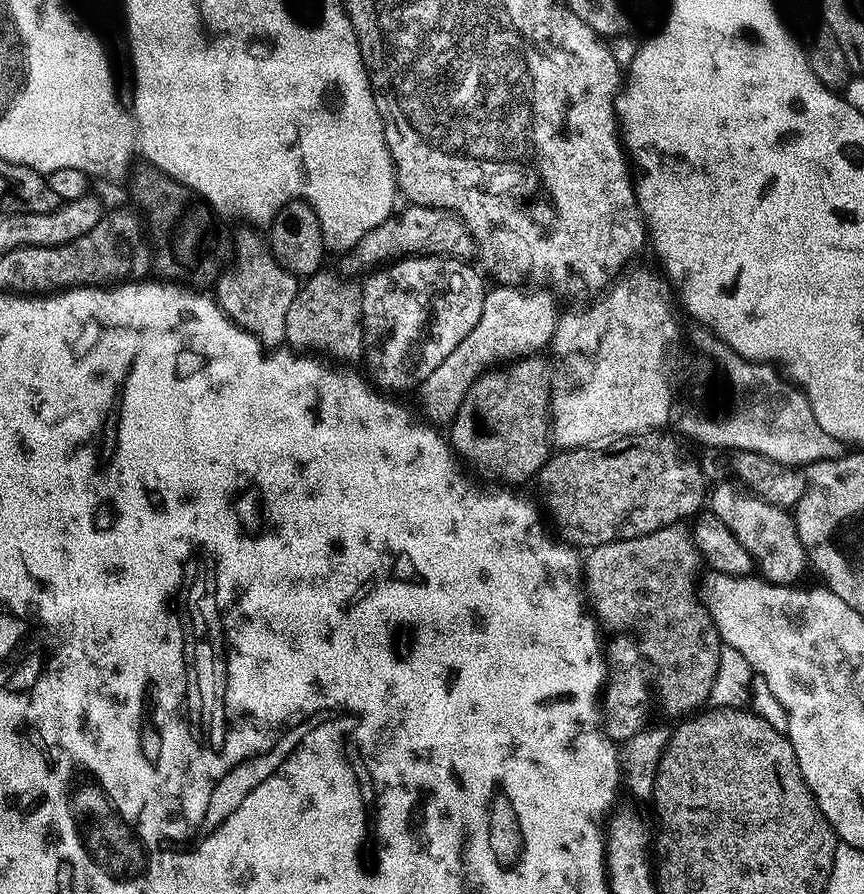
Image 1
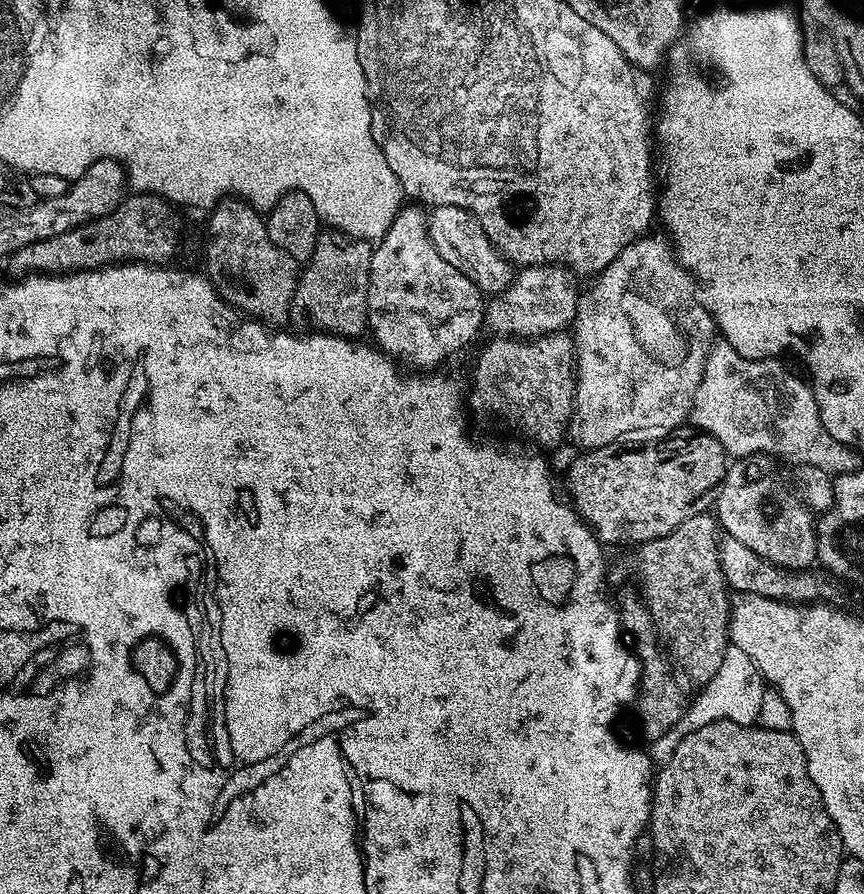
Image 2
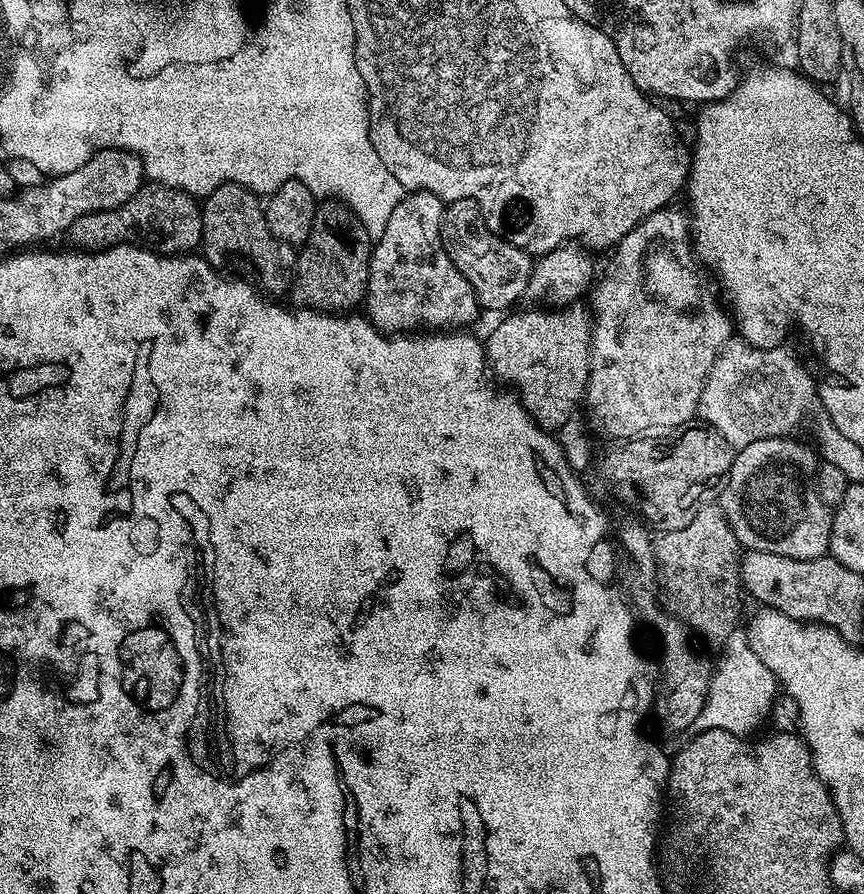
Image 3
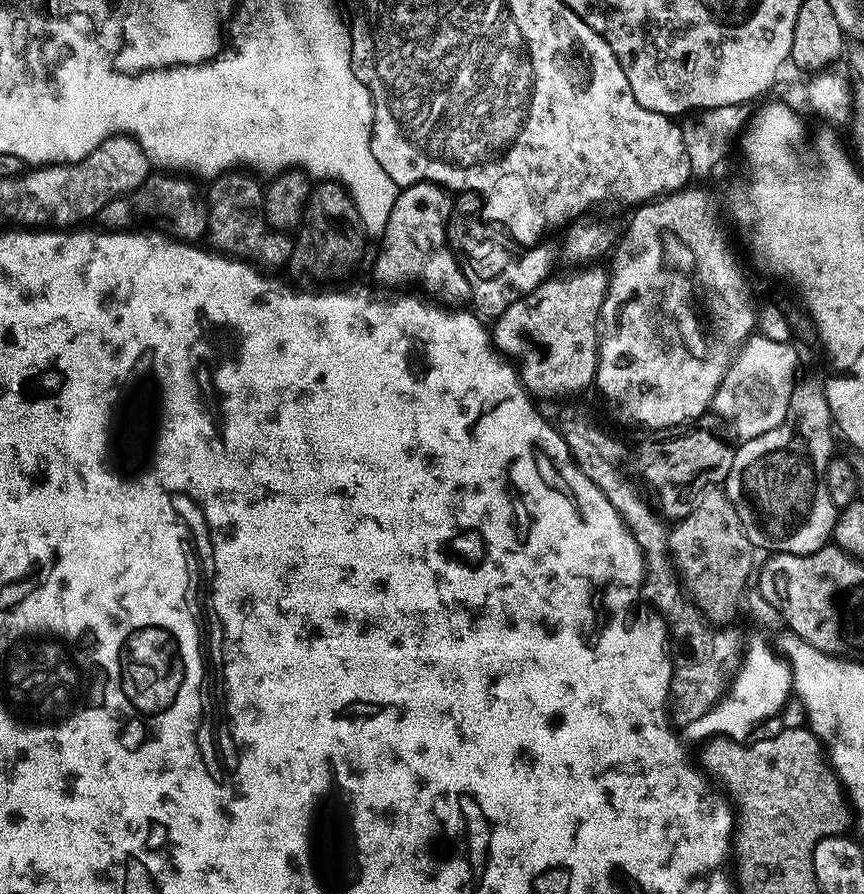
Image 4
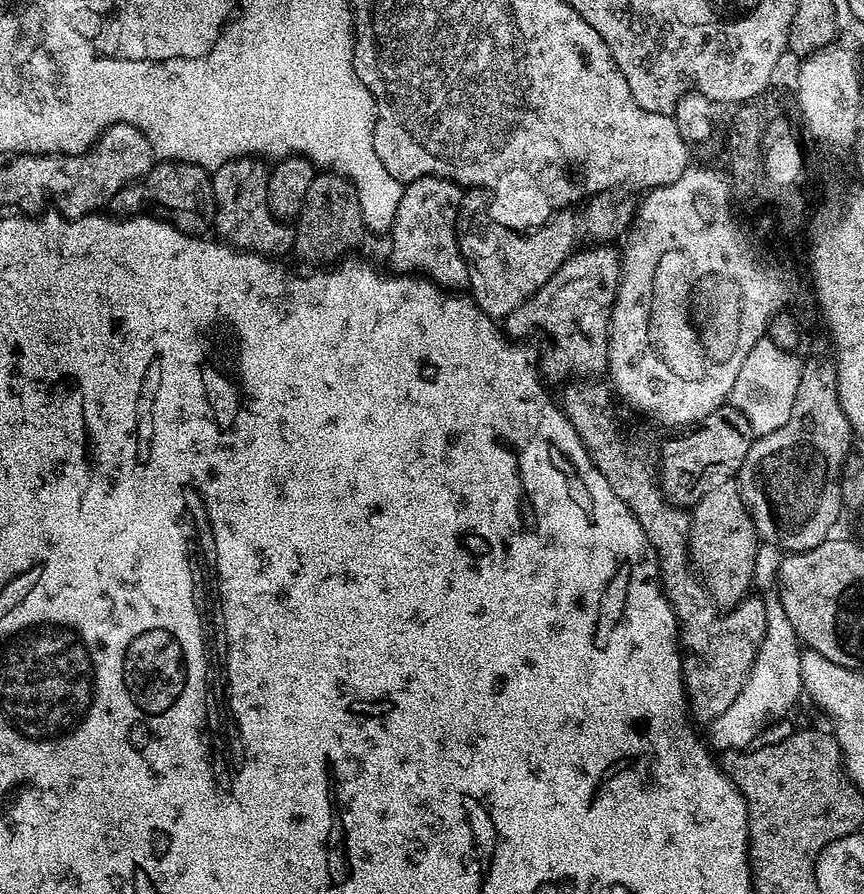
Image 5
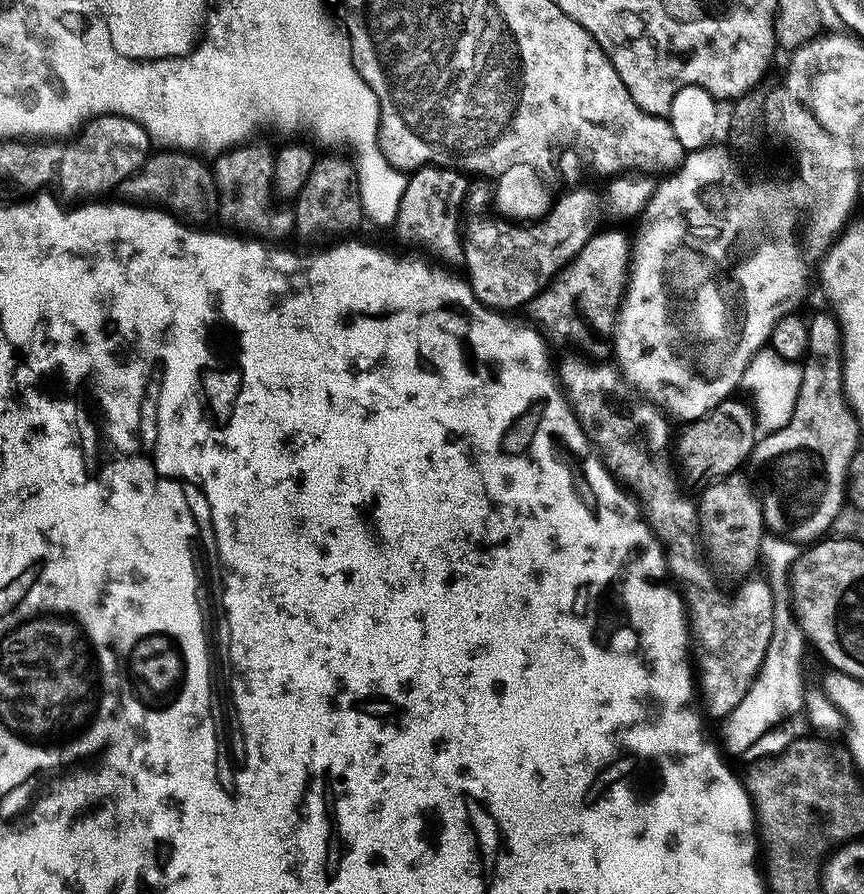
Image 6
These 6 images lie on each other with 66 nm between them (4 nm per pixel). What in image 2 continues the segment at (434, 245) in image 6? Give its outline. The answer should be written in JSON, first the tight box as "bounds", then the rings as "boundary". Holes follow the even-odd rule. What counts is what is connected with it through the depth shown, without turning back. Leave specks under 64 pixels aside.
{"bounds":[368,207,486,364],"boundary":[[[401,207],[390,230],[373,247],[368,279],[368,327],[375,347],[408,364],[436,364],[464,348],[486,324],[486,300],[480,287],[462,270],[450,266],[428,236],[428,212],[423,207]]]}

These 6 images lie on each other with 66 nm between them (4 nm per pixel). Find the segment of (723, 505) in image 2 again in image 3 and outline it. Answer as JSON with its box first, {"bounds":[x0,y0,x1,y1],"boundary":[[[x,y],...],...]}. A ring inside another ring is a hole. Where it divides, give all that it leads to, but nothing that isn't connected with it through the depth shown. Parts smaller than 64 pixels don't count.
{"bounds":[718,438,832,560],"boundary":[[[766,438],[739,449],[733,455],[718,503],[745,549],[809,560],[829,555],[832,512],[816,486],[817,449],[796,439]]]}

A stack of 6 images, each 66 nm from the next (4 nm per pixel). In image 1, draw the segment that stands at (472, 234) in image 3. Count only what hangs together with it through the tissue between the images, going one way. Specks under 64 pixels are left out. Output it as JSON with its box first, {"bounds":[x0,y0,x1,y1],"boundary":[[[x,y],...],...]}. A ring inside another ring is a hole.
{"bounds":[358,204,466,266],"boundary":[[[412,204],[408,206],[408,209],[401,216],[399,214],[393,214],[388,217],[386,222],[382,222],[374,230],[370,230],[370,234],[366,234],[366,238],[360,240],[358,253],[360,252],[361,262],[364,264],[372,264],[371,266],[379,265],[381,262],[390,262],[395,258],[403,258],[405,256],[452,254],[455,253],[452,252],[455,248],[463,246],[464,236],[466,240],[464,222],[455,212],[448,212],[445,208],[427,208],[421,204]]]}

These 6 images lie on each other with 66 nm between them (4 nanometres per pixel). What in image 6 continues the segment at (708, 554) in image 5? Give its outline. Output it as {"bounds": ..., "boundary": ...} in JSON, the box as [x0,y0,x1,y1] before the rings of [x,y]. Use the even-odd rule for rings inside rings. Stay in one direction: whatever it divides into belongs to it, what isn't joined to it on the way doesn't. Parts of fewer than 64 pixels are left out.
{"bounds":[698,470,766,572],"boundary":[[[737,470],[711,481],[705,487],[708,489],[698,496],[700,525],[706,533],[707,547],[712,547],[717,558],[736,572],[744,572],[754,567],[756,562],[758,564],[761,559],[760,543],[766,535],[760,496],[752,493],[752,484],[742,473]]]}

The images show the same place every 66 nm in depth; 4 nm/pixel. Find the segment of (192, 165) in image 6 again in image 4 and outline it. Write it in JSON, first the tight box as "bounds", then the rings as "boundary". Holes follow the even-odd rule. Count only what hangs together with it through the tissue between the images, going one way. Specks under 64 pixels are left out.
{"bounds":[94,174,208,242],"boundary":[[[149,174],[133,192],[106,202],[94,217],[95,223],[104,230],[132,230],[147,225],[177,242],[203,241],[208,230],[208,202],[205,193],[191,183],[195,184],[180,174]]]}

